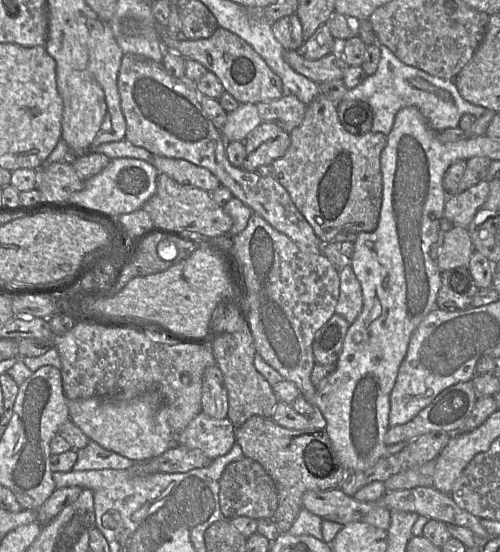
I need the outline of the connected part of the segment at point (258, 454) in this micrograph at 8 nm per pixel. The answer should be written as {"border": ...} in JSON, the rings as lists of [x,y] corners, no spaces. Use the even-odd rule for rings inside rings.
{"border":[[[252,416],[235,428],[235,439],[244,457],[258,462],[273,479],[278,492],[278,508],[273,517],[280,534],[289,532],[303,509],[302,498],[307,491],[327,491],[340,489],[347,469],[339,461],[325,429],[288,429],[278,425],[272,418]]]}

